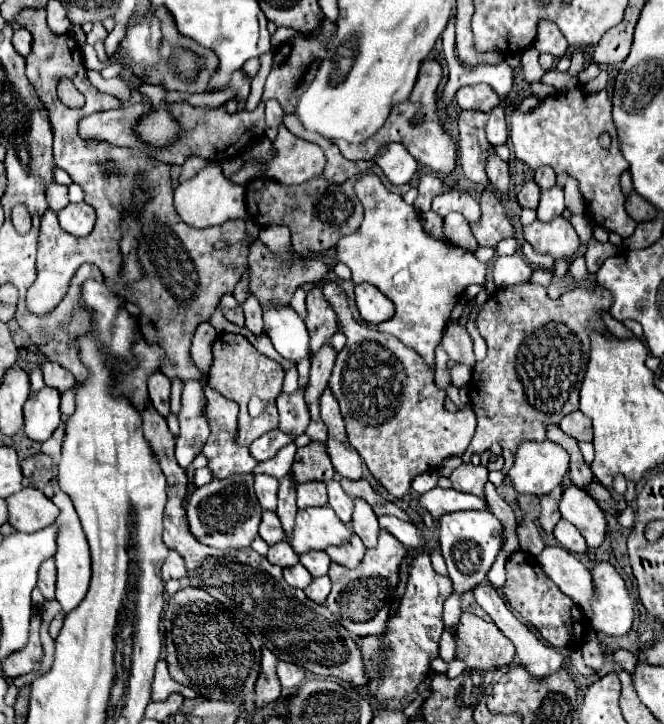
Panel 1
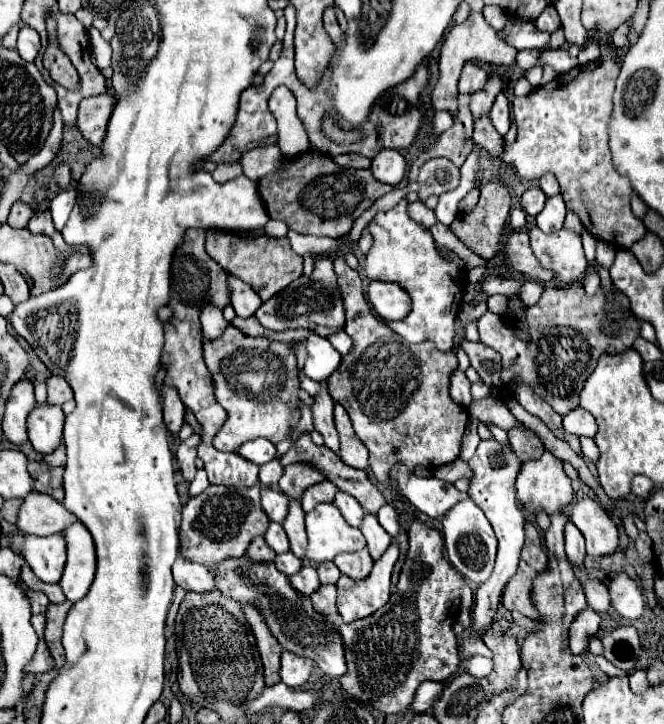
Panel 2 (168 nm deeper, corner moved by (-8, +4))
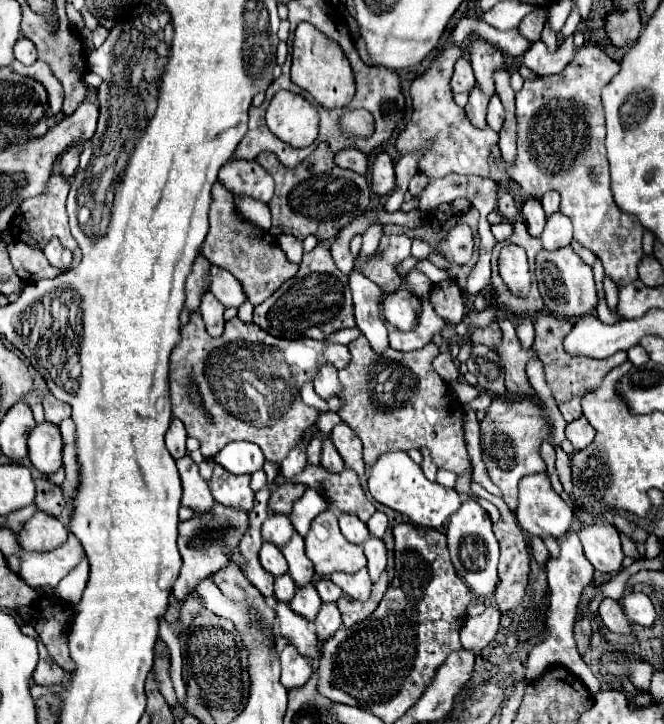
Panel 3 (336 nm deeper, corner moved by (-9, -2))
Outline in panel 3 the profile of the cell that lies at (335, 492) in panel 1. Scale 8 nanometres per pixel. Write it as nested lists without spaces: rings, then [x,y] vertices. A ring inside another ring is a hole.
[[[339,512],[337,514],[337,518],[339,518],[339,528],[341,528],[341,534],[349,540],[349,542],[353,542],[353,544],[363,544],[371,534],[369,534],[369,530],[367,530],[367,526],[355,516],[355,514],[343,514],[343,512]]]

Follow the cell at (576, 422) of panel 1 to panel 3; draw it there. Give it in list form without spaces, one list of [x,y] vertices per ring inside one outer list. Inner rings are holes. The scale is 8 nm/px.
[[[577,418],[567,424],[565,436],[571,442],[573,450],[583,450],[585,446],[589,446],[589,442],[593,442],[595,430],[593,430],[593,426],[589,426],[587,418]]]

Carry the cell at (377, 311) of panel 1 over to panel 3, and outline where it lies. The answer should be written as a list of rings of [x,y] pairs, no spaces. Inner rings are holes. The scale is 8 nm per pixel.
[[[401,288],[383,302],[383,316],[399,330],[411,330],[421,314],[421,300],[409,290]]]

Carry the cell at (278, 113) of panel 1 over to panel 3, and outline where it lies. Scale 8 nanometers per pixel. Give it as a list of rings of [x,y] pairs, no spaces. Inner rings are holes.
[[[279,90],[267,108],[267,126],[283,142],[305,148],[317,138],[319,114],[303,96]]]

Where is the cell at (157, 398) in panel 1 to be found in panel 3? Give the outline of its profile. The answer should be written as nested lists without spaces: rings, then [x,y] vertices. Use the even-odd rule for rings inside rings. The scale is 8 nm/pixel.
[[[173,418],[167,434],[165,434],[165,442],[167,442],[167,450],[171,452],[171,456],[177,460],[177,458],[183,458],[187,454],[187,448],[185,448],[185,440],[187,440],[187,432],[185,432],[185,426],[181,420]]]

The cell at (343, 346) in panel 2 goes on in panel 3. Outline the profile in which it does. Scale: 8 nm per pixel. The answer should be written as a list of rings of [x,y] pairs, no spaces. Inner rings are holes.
[[[195,310],[191,314],[189,324],[181,326],[181,342],[175,346],[171,354],[171,398],[173,398],[173,416],[179,418],[187,430],[189,436],[197,438],[201,442],[201,454],[205,458],[213,458],[225,444],[235,442],[235,440],[247,440],[255,442],[261,450],[267,462],[281,464],[287,454],[295,448],[295,444],[301,442],[303,432],[317,420],[319,412],[311,406],[307,406],[301,400],[301,388],[305,382],[311,382],[317,374],[317,370],[323,364],[331,364],[337,370],[345,368],[351,360],[351,354],[347,346],[335,344],[335,342],[319,342],[319,340],[285,340],[285,338],[275,338],[261,330],[257,324],[245,324],[239,318],[227,320],[225,330],[219,338],[213,338],[207,334],[203,326],[201,312]],[[183,380],[195,382],[201,404],[193,402],[187,392],[183,392]],[[243,382],[249,382],[253,388],[243,390]]]

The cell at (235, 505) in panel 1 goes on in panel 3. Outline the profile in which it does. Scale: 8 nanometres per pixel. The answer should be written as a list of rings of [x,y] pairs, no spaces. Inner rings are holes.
[[[215,504],[211,514],[193,516],[191,520],[181,522],[179,524],[177,546],[179,546],[179,552],[181,552],[181,558],[183,558],[183,566],[181,566],[179,578],[173,586],[173,596],[177,600],[183,600],[187,594],[193,592],[193,586],[197,586],[197,582],[201,582],[203,578],[209,578],[219,568],[227,566],[229,558],[227,558],[225,550],[235,548],[239,544],[247,526],[249,526],[247,512],[237,510],[237,508],[225,508],[221,504]]]

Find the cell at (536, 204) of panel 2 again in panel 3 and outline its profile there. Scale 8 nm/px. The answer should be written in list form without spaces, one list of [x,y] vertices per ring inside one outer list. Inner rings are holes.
[[[529,198],[529,200],[521,206],[521,218],[523,218],[523,222],[527,224],[529,234],[535,236],[535,238],[539,238],[541,232],[543,232],[545,222],[547,222],[547,216],[545,216],[545,212],[543,212],[541,202],[535,200],[535,198]]]

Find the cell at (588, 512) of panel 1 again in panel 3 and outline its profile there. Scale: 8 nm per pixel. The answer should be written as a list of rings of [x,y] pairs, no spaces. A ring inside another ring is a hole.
[[[595,522],[591,526],[585,526],[579,532],[579,538],[587,560],[593,564],[597,572],[603,572],[603,574],[619,572],[625,554],[615,526],[605,522]]]

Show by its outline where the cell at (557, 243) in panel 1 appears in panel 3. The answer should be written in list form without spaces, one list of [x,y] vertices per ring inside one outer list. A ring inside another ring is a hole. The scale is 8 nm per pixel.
[[[571,246],[555,250],[555,252],[541,250],[537,256],[537,264],[535,264],[535,278],[539,282],[539,292],[541,292],[541,298],[545,302],[545,308],[561,320],[577,320],[581,316],[591,314],[597,308],[599,298],[595,294],[591,266],[587,266],[573,252]]]

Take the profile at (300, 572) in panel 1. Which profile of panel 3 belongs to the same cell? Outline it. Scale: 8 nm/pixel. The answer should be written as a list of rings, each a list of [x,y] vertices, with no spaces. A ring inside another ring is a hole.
[[[309,584],[309,586],[297,588],[295,598],[291,600],[289,608],[293,608],[295,614],[301,614],[301,616],[307,618],[309,622],[313,622],[315,616],[317,616],[317,612],[319,612],[319,608],[321,608],[321,598],[319,598],[315,586]]]

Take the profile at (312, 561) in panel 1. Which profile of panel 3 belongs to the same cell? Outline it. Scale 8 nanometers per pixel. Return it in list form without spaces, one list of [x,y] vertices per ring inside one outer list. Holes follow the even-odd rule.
[[[321,578],[321,580],[315,584],[315,588],[317,588],[317,592],[319,592],[319,596],[321,596],[321,602],[323,602],[323,604],[337,602],[337,600],[339,600],[339,596],[343,594],[343,592],[341,592],[341,588],[339,588],[339,586],[335,586],[329,578]]]

